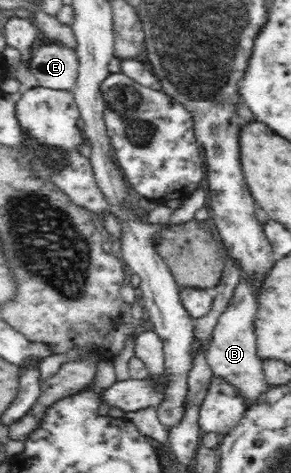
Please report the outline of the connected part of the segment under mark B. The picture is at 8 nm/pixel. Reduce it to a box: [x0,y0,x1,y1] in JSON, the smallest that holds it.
[206,268,271,411]

